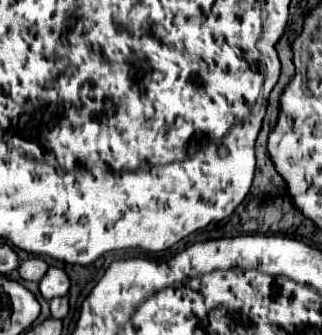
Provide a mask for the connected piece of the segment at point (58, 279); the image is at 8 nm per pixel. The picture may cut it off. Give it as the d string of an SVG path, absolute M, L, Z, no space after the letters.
M56 266L48 268L44 278L38 282L38 290L40 290L44 300L66 296L68 288L70 288L70 280L68 280L66 272L62 268L56 268Z

